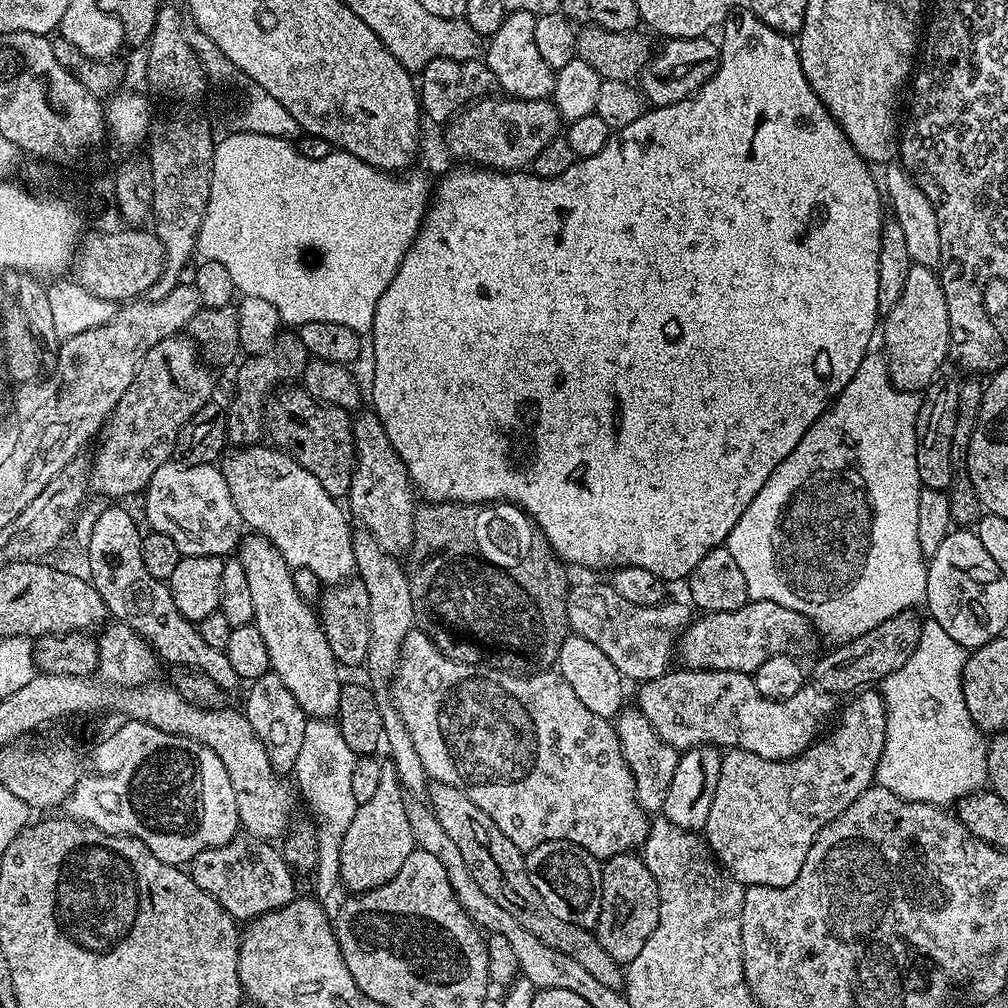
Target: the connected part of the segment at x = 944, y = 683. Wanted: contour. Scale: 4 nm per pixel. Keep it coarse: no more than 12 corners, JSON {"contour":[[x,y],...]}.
{"contour":[[923,633],[878,684],[875,783],[952,806],[988,784],[969,653]]}

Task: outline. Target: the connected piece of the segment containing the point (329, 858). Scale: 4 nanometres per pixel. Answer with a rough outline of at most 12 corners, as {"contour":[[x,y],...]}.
{"contour":[[309,719],[294,769],[318,821],[315,895],[340,882],[354,762],[331,719]]}

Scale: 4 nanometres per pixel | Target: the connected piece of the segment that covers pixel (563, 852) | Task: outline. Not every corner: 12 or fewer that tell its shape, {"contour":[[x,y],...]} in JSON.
{"contour":[[582,846],[525,855],[534,890],[562,922],[595,929],[602,864]]}

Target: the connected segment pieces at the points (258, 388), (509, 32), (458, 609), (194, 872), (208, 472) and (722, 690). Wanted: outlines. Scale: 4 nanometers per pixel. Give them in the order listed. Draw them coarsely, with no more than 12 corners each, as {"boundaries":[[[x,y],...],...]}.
{"boundaries":[[[280,333],[243,359],[226,409],[228,438],[265,431],[264,405],[299,381],[309,359],[299,333]],[[508,12],[486,44],[497,85],[547,100],[556,72],[534,46],[536,12]],[[424,502],[415,627],[531,674],[570,634],[569,569],[515,504]],[[247,834],[190,875],[237,922],[297,895],[275,843]],[[216,464],[158,466],[151,531],[181,556],[237,551],[246,525]],[[669,670],[639,685],[670,747],[791,760],[837,697],[758,694],[747,672]]]}

